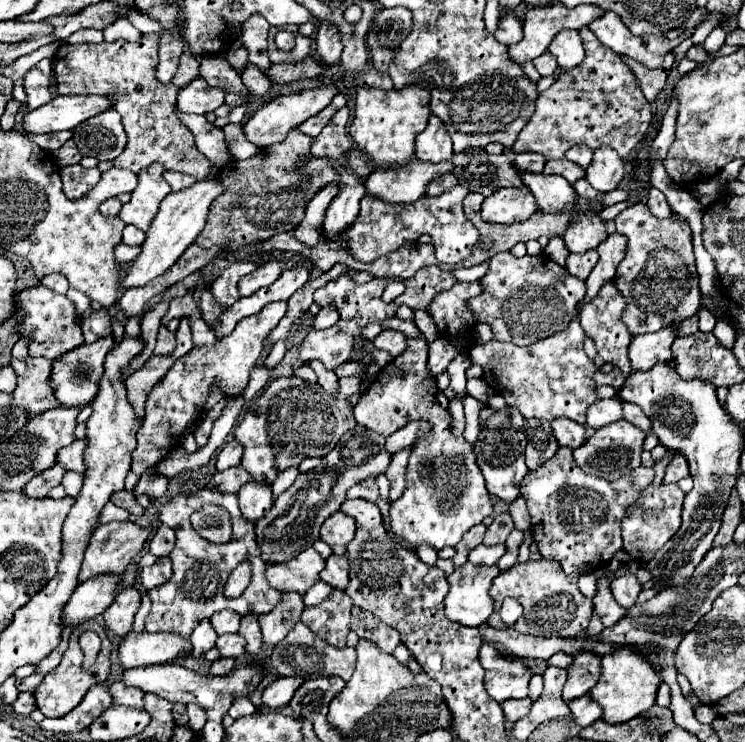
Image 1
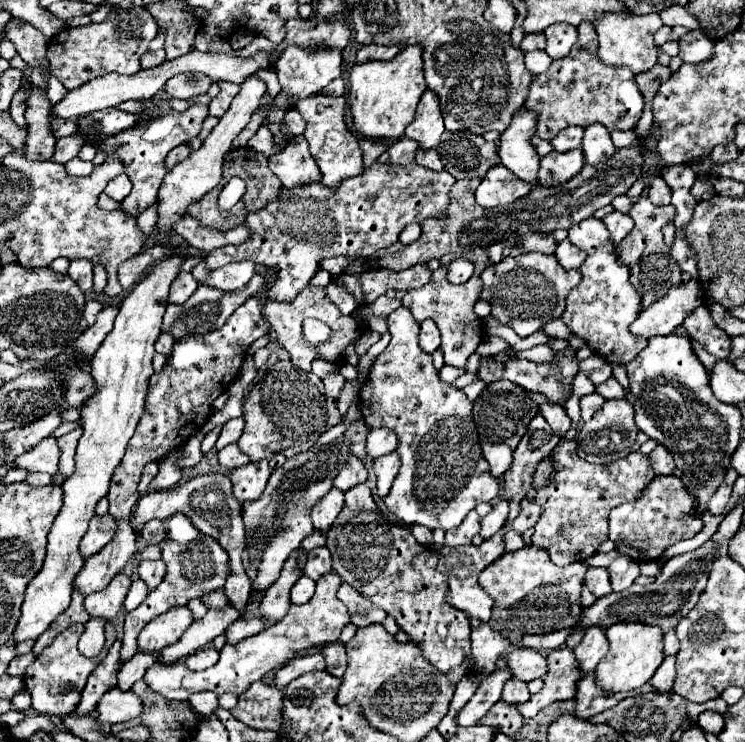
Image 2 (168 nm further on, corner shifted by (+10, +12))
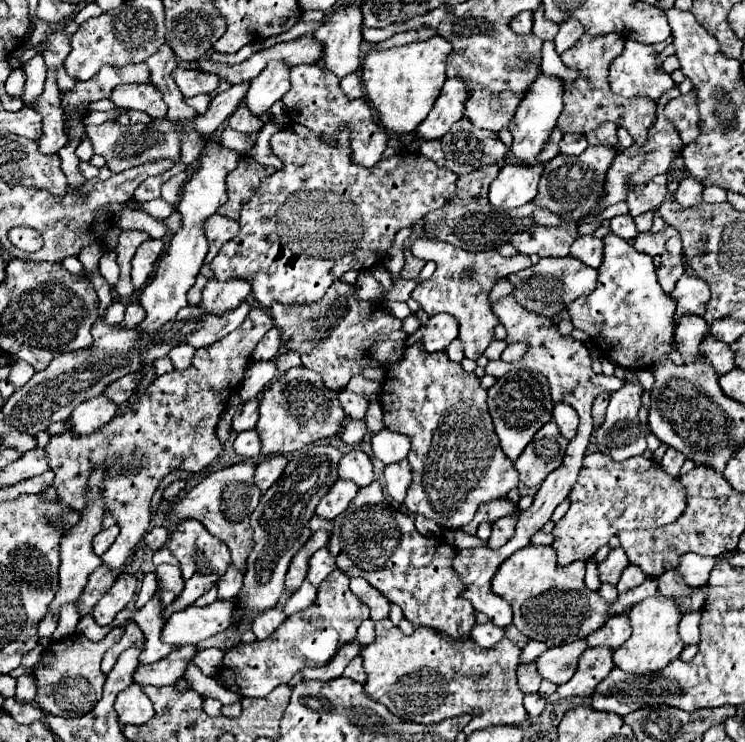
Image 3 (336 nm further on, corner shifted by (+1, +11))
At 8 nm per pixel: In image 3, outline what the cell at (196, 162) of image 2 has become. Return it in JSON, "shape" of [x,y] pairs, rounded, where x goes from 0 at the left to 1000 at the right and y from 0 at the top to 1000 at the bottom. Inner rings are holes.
{"shape":[[[364,82],[334,115],[329,139],[334,150],[356,160],[361,144],[388,123],[388,90],[377,82]]]}

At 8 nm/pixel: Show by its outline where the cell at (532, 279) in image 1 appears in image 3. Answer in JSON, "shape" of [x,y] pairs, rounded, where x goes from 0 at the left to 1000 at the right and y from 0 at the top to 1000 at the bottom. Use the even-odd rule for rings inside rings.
{"shape":[[[766,344],[764,346],[729,346],[723,349],[721,357],[713,357],[702,363],[699,368],[686,368],[681,376],[689,384],[686,398],[694,403],[694,408],[705,411],[705,416],[710,416],[713,422],[726,422],[726,427],[742,430],[753,419],[758,419],[764,408],[769,408],[774,400],[796,395],[801,384],[801,365],[783,357]]]}

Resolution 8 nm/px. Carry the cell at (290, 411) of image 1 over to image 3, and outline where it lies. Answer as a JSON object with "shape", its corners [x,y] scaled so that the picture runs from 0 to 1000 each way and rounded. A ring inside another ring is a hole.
{"shape":[[[393,495],[366,513],[348,538],[348,567],[342,581],[350,592],[350,611],[356,616],[385,613],[407,605],[415,597],[450,589],[463,565],[463,554],[452,540],[452,530],[436,524],[436,516],[426,503],[404,495]]]}

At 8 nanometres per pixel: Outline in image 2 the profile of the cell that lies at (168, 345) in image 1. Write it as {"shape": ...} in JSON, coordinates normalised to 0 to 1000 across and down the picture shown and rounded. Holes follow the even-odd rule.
{"shape":[[[217,447],[215,456],[209,458],[209,474],[220,477],[220,480],[228,480],[231,477],[231,466],[234,466],[234,453],[226,450],[226,447]]]}

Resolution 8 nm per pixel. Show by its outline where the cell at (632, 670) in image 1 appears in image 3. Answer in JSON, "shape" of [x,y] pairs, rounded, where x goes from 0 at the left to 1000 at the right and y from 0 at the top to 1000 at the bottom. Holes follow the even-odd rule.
{"shape":[[[882,802],[882,805],[871,805],[863,807],[860,813],[850,815],[850,821],[844,823],[844,837],[847,837],[847,858],[823,880],[823,894],[826,899],[831,899],[839,907],[850,907],[850,910],[866,910],[866,907],[882,907],[887,902],[893,902],[893,896],[898,896],[903,888],[911,885],[911,880],[917,877],[917,864],[909,853],[909,842],[914,837],[909,813],[901,810],[898,805]]]}

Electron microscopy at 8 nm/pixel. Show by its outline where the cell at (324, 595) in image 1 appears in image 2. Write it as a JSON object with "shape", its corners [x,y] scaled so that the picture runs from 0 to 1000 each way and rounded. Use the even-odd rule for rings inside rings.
{"shape":[[[405,776],[392,790],[389,811],[392,814],[408,814],[408,811],[413,811],[419,806],[419,801],[421,801],[421,782],[413,782],[413,776]]]}

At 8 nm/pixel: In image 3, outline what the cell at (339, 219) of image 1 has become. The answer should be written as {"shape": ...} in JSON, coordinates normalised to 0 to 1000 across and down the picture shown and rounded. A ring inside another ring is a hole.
{"shape":[[[399,88],[391,93],[391,120],[388,125],[380,131],[380,139],[388,150],[388,158],[396,163],[396,166],[404,166],[409,168],[412,174],[420,177],[420,182],[436,187],[436,190],[447,190],[450,182],[458,177],[458,174],[466,174],[471,187],[471,217],[477,222],[485,222],[485,225],[501,225],[514,204],[517,204],[517,195],[519,195],[519,177],[514,177],[503,163],[501,163],[501,155],[498,155],[498,144],[493,142],[490,133],[477,133],[477,136],[468,136],[463,131],[463,125],[458,123],[455,117],[455,106],[436,96],[436,93],[428,93],[426,88]]]}

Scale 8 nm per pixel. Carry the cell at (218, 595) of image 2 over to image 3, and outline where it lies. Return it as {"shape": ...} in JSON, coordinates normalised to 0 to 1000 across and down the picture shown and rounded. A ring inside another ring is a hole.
{"shape":[[[307,761],[305,772],[291,786],[291,805],[307,810],[307,807],[318,805],[323,788],[326,788],[326,770],[318,767],[318,764],[313,764],[313,761]]]}

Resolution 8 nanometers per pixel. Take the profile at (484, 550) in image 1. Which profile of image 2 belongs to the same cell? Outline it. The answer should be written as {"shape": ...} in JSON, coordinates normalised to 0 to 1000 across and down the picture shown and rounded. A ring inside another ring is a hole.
{"shape":[[[685,709],[679,712],[679,741],[698,741],[703,739],[703,728],[701,728],[701,720],[695,720],[693,714],[687,714]]]}

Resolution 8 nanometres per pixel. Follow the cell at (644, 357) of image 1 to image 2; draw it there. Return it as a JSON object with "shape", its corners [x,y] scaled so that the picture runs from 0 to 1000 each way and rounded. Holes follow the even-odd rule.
{"shape":[[[934,375],[902,385],[886,404],[856,426],[848,437],[848,450],[864,456],[902,450],[940,410],[945,410],[945,396]]]}

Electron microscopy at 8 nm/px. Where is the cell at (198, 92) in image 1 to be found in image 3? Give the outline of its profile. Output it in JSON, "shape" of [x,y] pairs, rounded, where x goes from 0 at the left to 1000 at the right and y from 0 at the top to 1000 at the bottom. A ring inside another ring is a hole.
{"shape":[[[243,82],[235,90],[232,106],[235,106],[238,117],[243,120],[246,131],[259,131],[267,125],[286,125],[297,109],[297,106],[291,106],[291,101],[267,96],[259,85],[251,85],[251,82]]]}

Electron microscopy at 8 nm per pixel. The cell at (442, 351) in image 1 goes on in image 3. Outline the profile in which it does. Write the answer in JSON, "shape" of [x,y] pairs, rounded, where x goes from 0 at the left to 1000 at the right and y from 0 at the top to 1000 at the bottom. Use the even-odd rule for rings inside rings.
{"shape":[[[589,422],[576,430],[576,438],[568,438],[545,458],[544,465],[553,465],[553,460],[568,460],[576,476],[597,473],[600,465],[613,457],[613,433],[605,425]]]}

